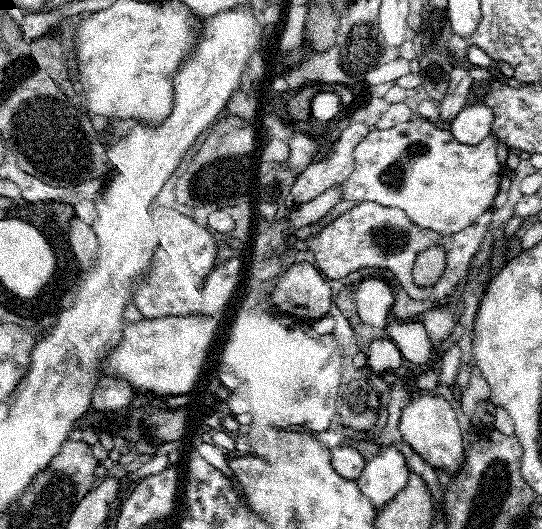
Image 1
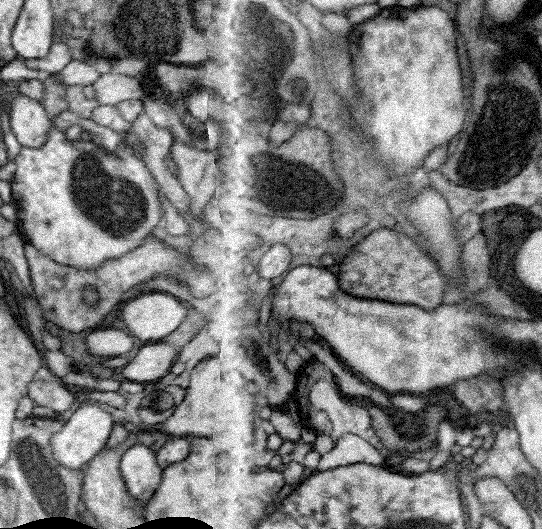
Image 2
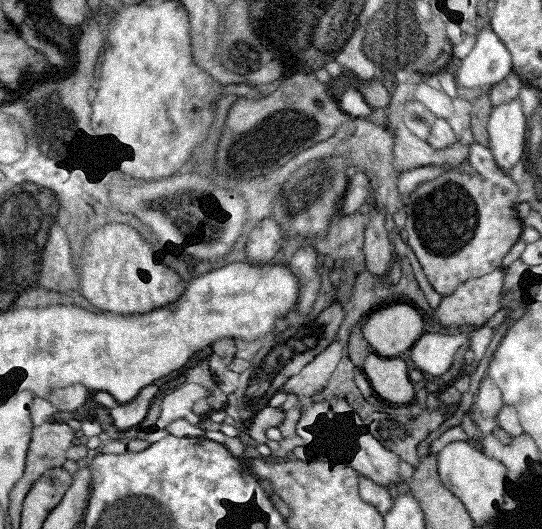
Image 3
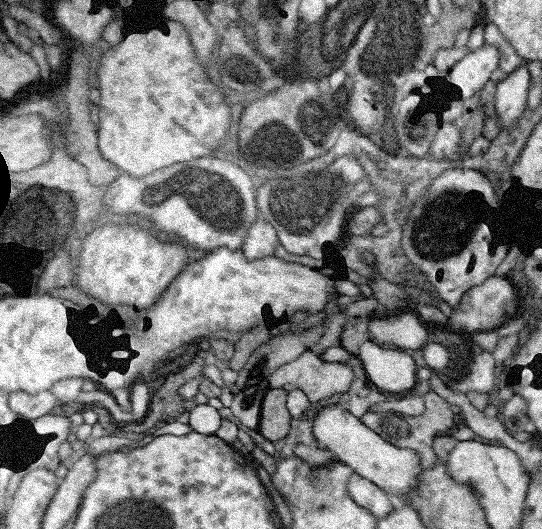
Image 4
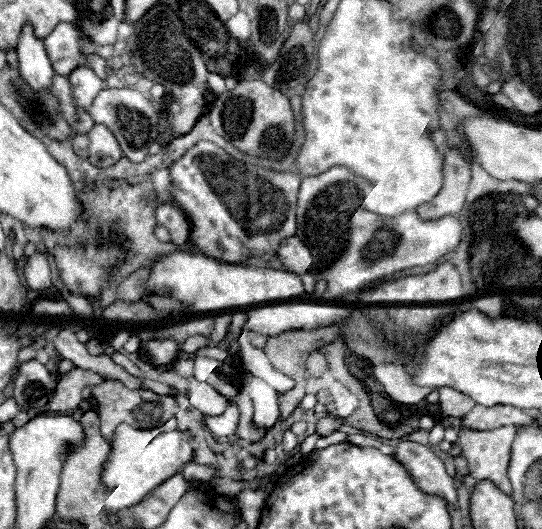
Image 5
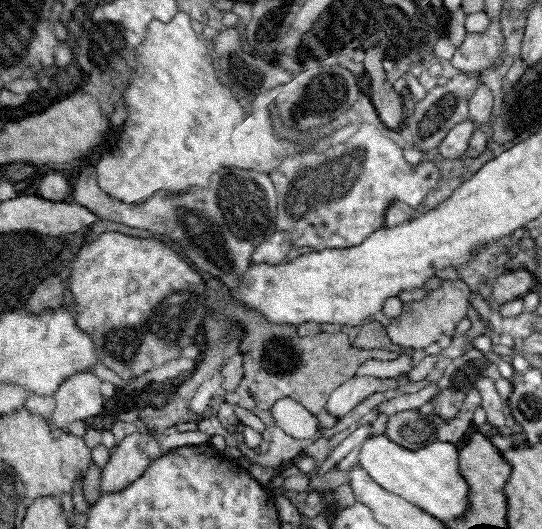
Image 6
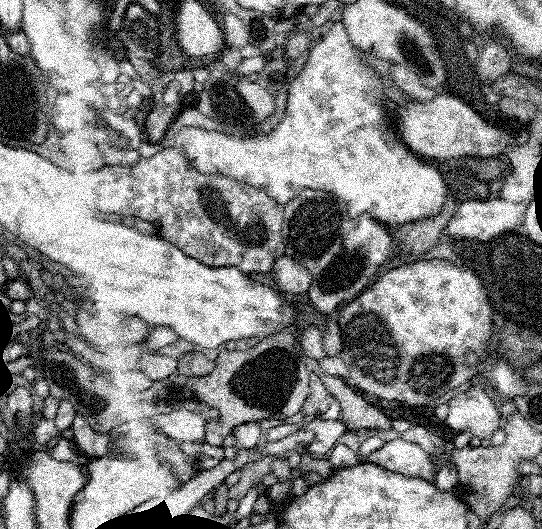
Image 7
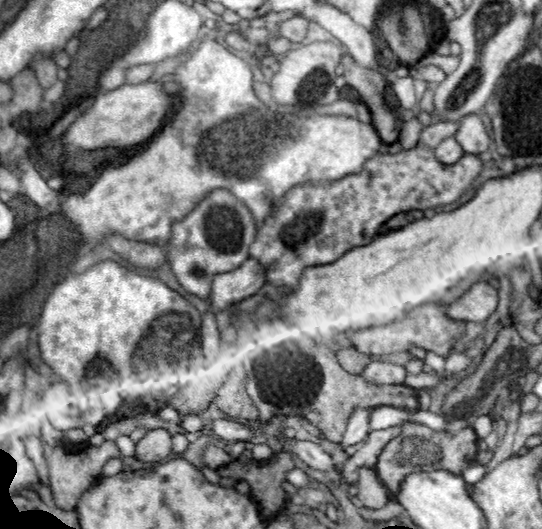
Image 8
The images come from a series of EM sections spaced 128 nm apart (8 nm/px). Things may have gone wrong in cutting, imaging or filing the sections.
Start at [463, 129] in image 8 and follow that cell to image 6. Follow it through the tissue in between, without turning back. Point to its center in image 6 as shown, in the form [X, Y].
[481, 105]

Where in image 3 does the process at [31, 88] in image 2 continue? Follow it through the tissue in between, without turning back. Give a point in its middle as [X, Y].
[508, 91]

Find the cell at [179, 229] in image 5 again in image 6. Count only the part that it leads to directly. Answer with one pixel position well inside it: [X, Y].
[401, 212]

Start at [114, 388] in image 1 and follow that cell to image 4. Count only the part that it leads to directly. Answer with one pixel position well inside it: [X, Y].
[66, 390]

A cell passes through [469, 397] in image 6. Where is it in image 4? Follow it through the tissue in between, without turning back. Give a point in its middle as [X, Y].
[413, 433]

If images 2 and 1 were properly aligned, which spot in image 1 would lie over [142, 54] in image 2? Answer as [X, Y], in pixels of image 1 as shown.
[370, 73]

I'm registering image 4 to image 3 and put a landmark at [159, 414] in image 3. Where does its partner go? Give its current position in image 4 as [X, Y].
[157, 406]

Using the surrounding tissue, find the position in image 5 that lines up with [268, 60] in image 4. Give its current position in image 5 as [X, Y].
[275, 60]

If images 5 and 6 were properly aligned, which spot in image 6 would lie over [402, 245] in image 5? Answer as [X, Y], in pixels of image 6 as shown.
[160, 210]

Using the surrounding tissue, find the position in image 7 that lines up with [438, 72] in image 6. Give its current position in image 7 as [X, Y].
[115, 85]

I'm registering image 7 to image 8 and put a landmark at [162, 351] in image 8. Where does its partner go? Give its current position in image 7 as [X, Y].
[374, 355]

